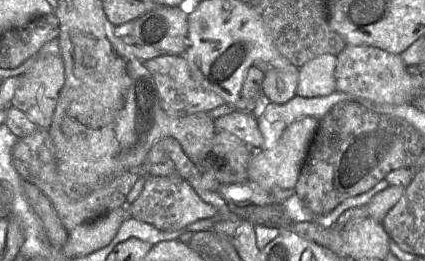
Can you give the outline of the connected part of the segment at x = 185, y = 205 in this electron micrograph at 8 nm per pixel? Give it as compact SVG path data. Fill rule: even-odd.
M179 175L148 176L139 197L128 205L128 214L159 230L176 231L197 220L214 217L217 209L199 197L193 187Z

